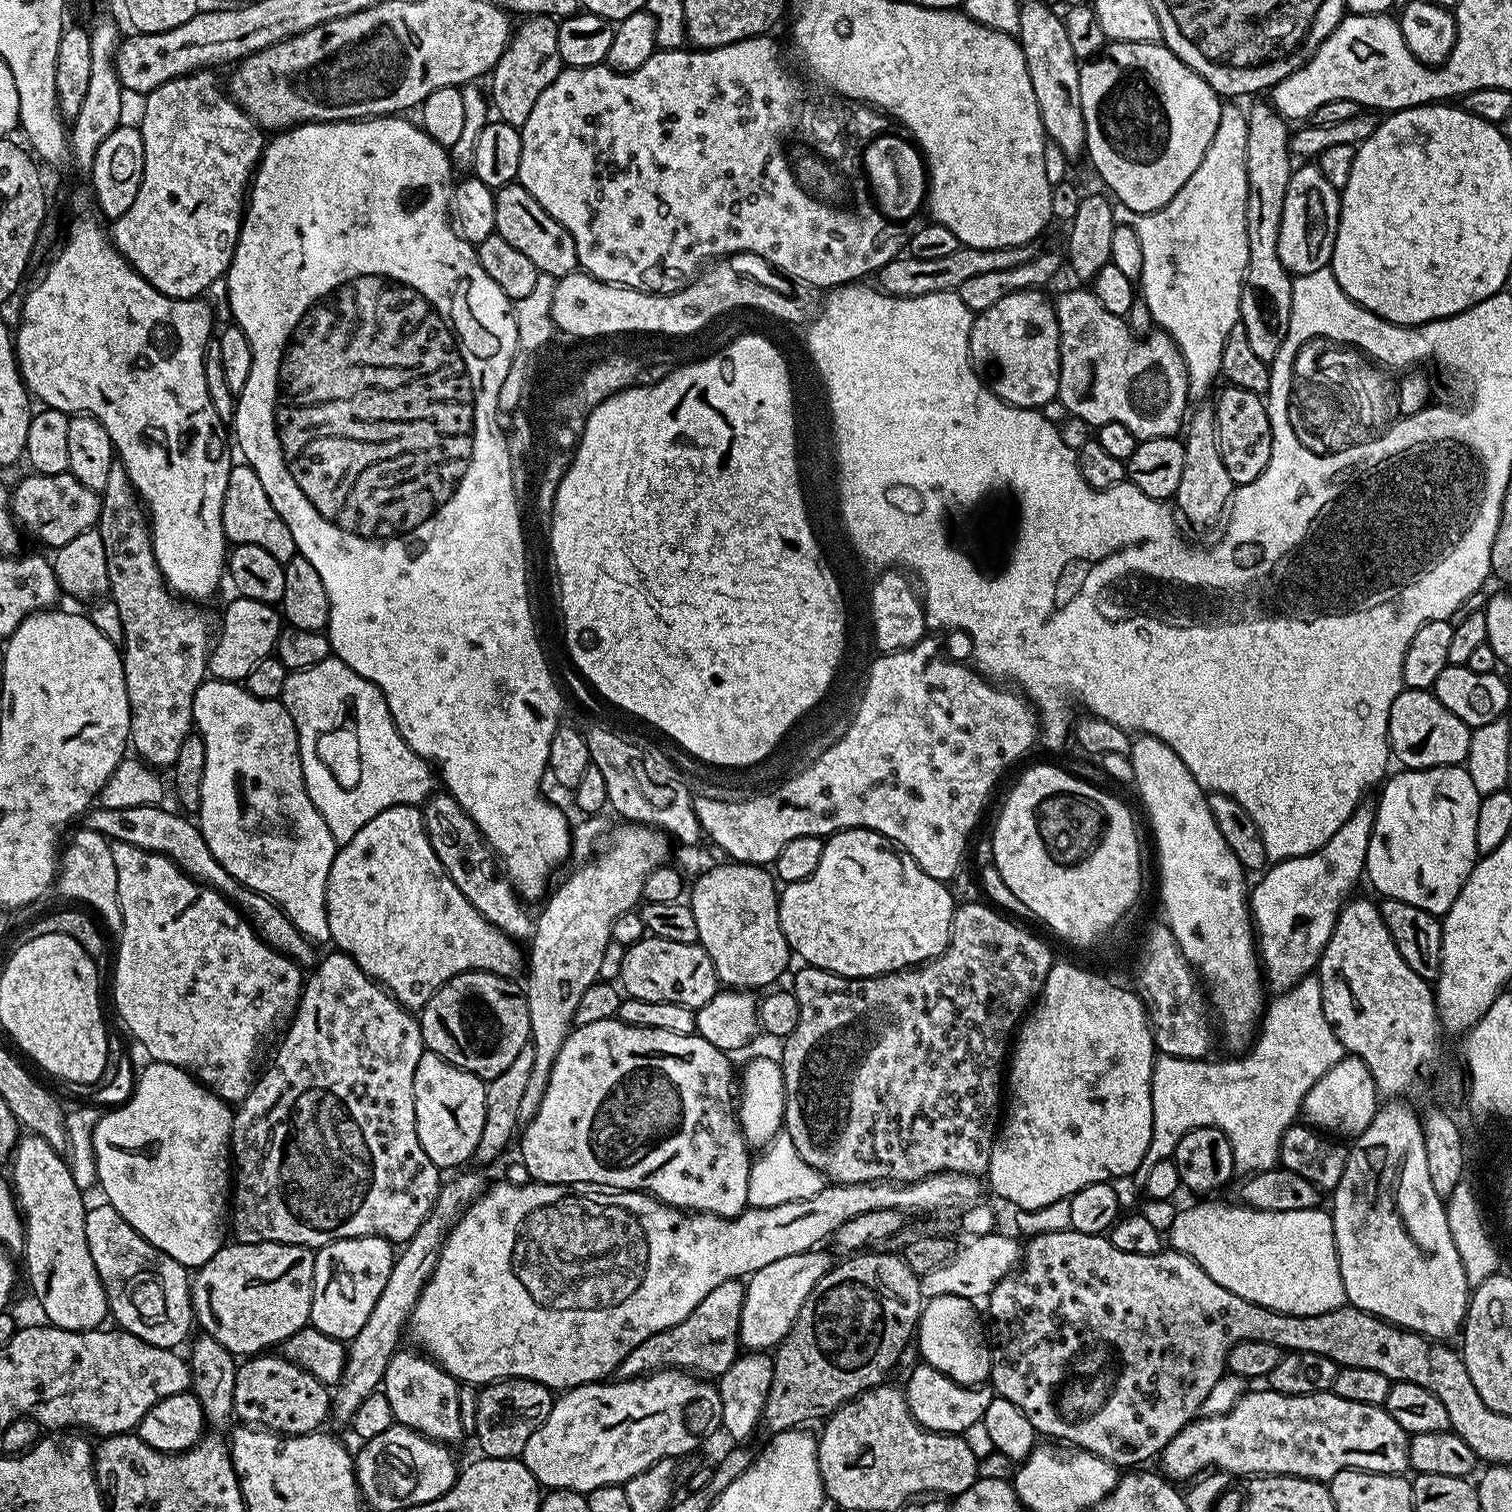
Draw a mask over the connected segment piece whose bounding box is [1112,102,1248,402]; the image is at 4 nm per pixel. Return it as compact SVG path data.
M1228 102L1221 107L1220 117L1218 118L1218 130L1214 130L1214 138L1210 142L1202 162L1198 162L1198 170L1194 170L1194 174L1190 174L1190 178L1186 178L1186 186L1182 186L1182 190L1178 190L1178 194L1174 194L1174 198L1170 198L1170 202L1166 207L1160 208L1156 212L1137 214L1134 210L1130 210L1119 202L1112 205L1114 218L1117 222L1124 225L1132 220L1132 228L1136 231L1136 240L1140 243L1140 280L1138 276L1138 292L1142 297L1142 304L1144 300L1149 314L1152 315L1153 322L1156 323L1153 325L1159 331L1166 333L1180 348L1182 358L1188 367L1188 398L1192 402L1201 401L1212 379L1215 376L1219 377L1221 375L1220 363L1222 362L1222 350L1226 346L1226 338L1230 334L1230 330L1234 330L1234 326L1240 323L1240 295L1244 285L1244 271L1248 265L1248 246L1246 244L1246 204L1248 202L1246 134L1248 133L1248 118L1243 111L1239 112L1232 104L1235 103Z

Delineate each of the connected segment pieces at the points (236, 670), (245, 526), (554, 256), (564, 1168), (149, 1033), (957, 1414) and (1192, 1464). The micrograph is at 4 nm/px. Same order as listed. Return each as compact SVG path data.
M235 598L224 612L224 625L220 637L215 637L214 647L206 661L209 673L217 676L220 682L247 681L250 670L259 660L273 655L276 639L282 631L282 616L273 605Z
M243 462L233 463L228 475L224 499L224 534L233 545L262 546L262 550L274 554L274 558L278 558L281 562L286 562L297 555L296 543L286 522L274 510L270 498L266 498L266 490L262 490L262 482L258 482L258 474Z
M519 182L495 189L494 195L495 235L506 238L510 246L522 250L522 254L534 262L539 272L559 278L577 271L578 250L574 246L574 238L561 224L554 222L554 218L550 218L550 214L546 214L538 202L534 202L532 195Z
M619 1018L590 1022L573 1027L562 1050L552 1064L548 1085L536 1115L527 1121L520 1140L520 1156L531 1179L538 1184L594 1184L609 1190L643 1190L663 1204L682 1208L689 1212L713 1212L715 1216L735 1218L742 1215L748 1202L748 1179L752 1170L753 1157L748 1156L750 1145L744 1139L738 1115L738 1096L734 1091L732 1064L729 1053L718 1046L710 1046L706 1038L698 1034L674 1034L670 1030L654 1030L623 1024Z
M118 843L112 844L112 857L114 858L114 870L116 871L116 900L120 904L120 924L122 925L122 927L119 929L119 931L121 930L120 949L118 949L117 952L115 949L114 952L114 960L116 956L116 981L114 981L112 984L112 1000L114 1003L116 1003L116 1012L118 1015L120 1015L121 1022L124 1023L130 1031L132 1031L132 1036L134 1039L136 1039L135 1043L139 1045L139 1047L143 1048L147 1055L151 1057L155 1063L178 1066L179 1068L184 1069L185 1072L192 1073L192 1075L195 1076L205 1088L209 1088L211 1092L215 1092L216 1095L222 1100L239 1102L246 1099L246 1097L248 1097L248 1093L252 1091L254 1077L258 1072L258 1068L256 1070L256 1051L259 1050L260 1043L262 1043L263 1040L275 1030L276 1023L278 1023L283 1016L285 1016L285 1018L291 1017L293 1013L295 1013L297 1004L300 1003L300 993L303 989L306 979L305 973L300 973L303 972L301 965L297 964L292 957L286 956L284 953L279 952L277 948L270 947L268 943L265 942L259 934L257 934L255 928L253 928L251 923L249 923L249 921L242 915L241 909L237 907L237 905L233 903L229 897L228 901L226 897L219 896L219 894L212 889L212 886L205 886L203 883L193 880L192 877L188 876L185 872L180 871L178 865L173 860L169 860L168 857L160 856L157 852L147 852L138 846L130 846L129 844Z
M920 1362L917 1365L908 1376L908 1388L903 1389L903 1394L908 1400L910 1414L923 1428L932 1432L962 1434L970 1426L981 1423L986 1408L994 1397L991 1387L960 1385L929 1364Z
M1248 1390L1224 1416L1201 1415L1178 1430L1178 1434L1166 1442L1164 1451L1158 1457L1158 1464L1164 1467L1163 1475L1169 1481L1181 1482L1191 1481L1209 1470L1219 1470L1236 1478L1301 1476L1307 1480L1330 1482L1334 1474L1347 1468L1378 1474L1404 1474L1409 1471L1409 1433L1398 1426L1398 1422L1394 1422L1387 1408L1379 1404L1350 1402L1346 1398L1338 1398L1333 1391L1311 1392L1305 1396L1263 1391Z

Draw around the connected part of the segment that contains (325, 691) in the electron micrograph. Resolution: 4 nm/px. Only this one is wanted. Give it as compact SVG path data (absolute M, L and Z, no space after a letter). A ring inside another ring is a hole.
M330 654L309 668L289 671L282 703L296 724L296 733L300 735L300 761L310 802L314 802L322 814L337 845L350 842L350 838L354 838L354 834L358 834L370 818L382 814L382 810L393 808L396 804L420 806L433 795L433 769L429 761L410 750L407 742L400 737L386 698L375 684L350 670L350 666L336 655Z

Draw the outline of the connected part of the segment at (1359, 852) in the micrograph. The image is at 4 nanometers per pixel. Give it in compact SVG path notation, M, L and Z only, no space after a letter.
M1371 803L1357 804L1354 814L1350 814L1348 821L1338 830L1338 834L1334 834L1334 838L1330 838L1322 849L1324 864L1328 868L1303 868L1303 863L1295 860L1281 860L1273 863L1253 888L1251 885L1250 916L1254 921L1255 935L1258 937L1258 955L1266 969L1267 983L1269 985L1272 983L1277 988L1277 993L1287 992L1319 965L1326 942L1332 936L1340 909L1353 895L1352 887L1365 875L1364 863L1368 857L1370 834L1375 821L1376 810Z

